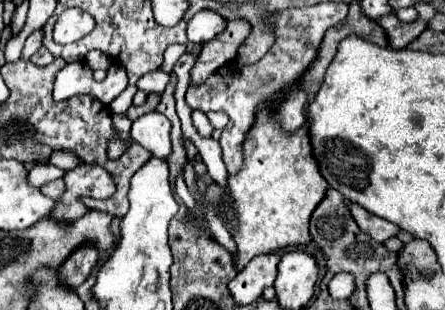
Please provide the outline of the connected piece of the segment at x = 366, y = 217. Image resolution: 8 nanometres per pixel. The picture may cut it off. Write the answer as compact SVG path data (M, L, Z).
M347 202L347 204L349 204L349 208L351 208L353 218L359 222L359 228L361 228L365 234L369 234L373 240L385 242L385 240L389 240L391 236L397 236L399 226L395 226L395 224L391 224L391 222L387 222L387 220L375 216L375 214L367 212L367 210L365 210L363 206L359 206L359 204L351 204L351 202Z

